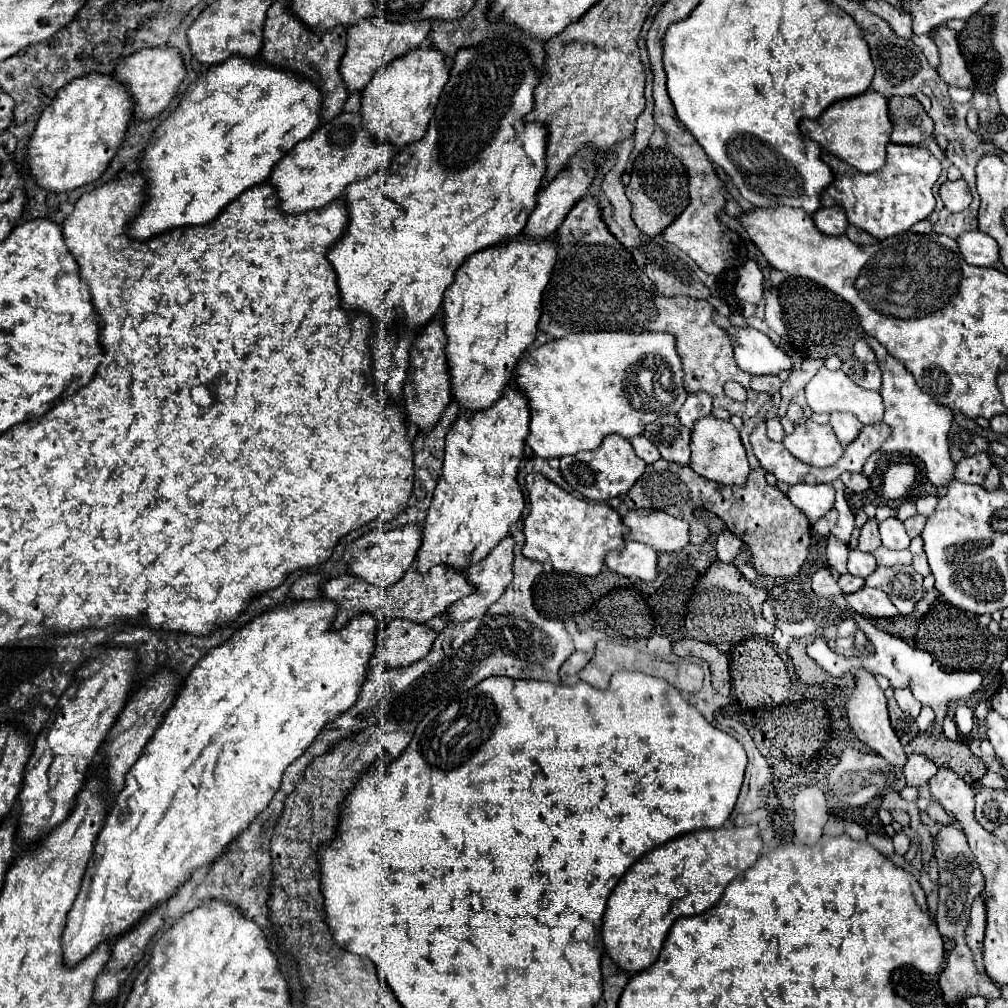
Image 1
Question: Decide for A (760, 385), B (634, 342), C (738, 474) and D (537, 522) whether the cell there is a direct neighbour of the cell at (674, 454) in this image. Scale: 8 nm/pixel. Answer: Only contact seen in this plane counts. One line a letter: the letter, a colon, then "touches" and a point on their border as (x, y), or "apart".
A: apart
B: touches (656, 419)
C: touches (689, 447)
D: apart

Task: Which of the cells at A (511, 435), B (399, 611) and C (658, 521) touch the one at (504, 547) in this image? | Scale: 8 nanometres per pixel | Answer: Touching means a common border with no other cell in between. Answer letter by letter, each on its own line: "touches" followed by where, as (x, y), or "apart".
A: touches (488, 554)
B: touches (461, 597)
C: apart

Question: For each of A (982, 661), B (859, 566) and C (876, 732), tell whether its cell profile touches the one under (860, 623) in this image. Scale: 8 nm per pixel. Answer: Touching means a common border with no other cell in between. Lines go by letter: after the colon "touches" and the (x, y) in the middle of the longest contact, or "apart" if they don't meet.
A: touches (904, 641)
B: apart
C: touches (864, 669)

